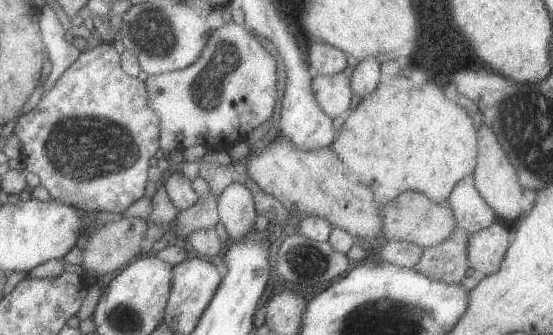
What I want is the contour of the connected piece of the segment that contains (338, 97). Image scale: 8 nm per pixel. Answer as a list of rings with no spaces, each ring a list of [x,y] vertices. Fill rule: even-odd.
[[[346,72],[336,76],[316,73],[314,92],[322,110],[333,119],[346,117],[354,104],[353,78]]]

